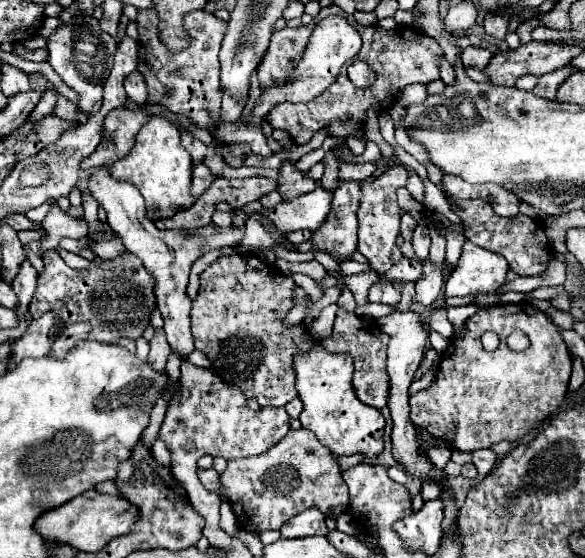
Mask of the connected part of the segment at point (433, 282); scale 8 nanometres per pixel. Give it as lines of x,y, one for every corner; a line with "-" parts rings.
429,260
423,262
423,274
417,280
417,296
415,302
429,306
435,302
435,298
441,292
441,282
443,282
443,270
447,268
447,264
441,266
431,266

